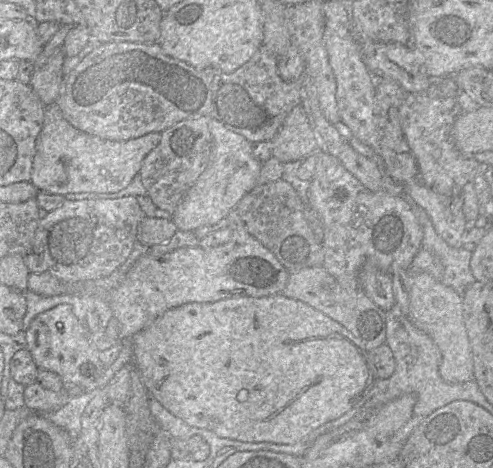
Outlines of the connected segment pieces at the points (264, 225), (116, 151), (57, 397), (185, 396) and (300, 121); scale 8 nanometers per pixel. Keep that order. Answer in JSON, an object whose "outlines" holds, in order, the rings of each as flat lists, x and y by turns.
{"outlines":[[[279,179,256,185,234,210,246,231,271,251,288,273,295,273,303,268,322,266,324,261,323,242,319,242,312,232,305,215,307,206,288,182]],[[56,104,45,106,30,182,38,191,63,196,69,193,118,192,138,174,142,160,157,146,160,136,160,133,152,132,127,141,104,140,73,128]],[[37,381,24,387,23,397,25,407,39,414,50,414,71,399,65,387,60,391,52,391]],[[282,293,264,297,237,296,210,303,186,303,168,309,148,326,135,333,130,340,133,362,151,396,188,425,210,430,222,438,242,442,294,444,312,430,337,419,353,407,362,407,364,397,376,382,374,364,360,340,322,312,301,301,285,297]],[[302,104,295,106,270,141,271,156,281,163,303,160,317,151,309,115]]]}

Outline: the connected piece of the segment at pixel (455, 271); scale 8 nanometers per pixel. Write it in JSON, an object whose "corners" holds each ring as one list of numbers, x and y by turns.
{"corners":[[407,198,423,231,422,248,430,251,443,266,441,282,453,288,460,296,476,280,470,269,472,253,447,244,436,232,427,212]]}

